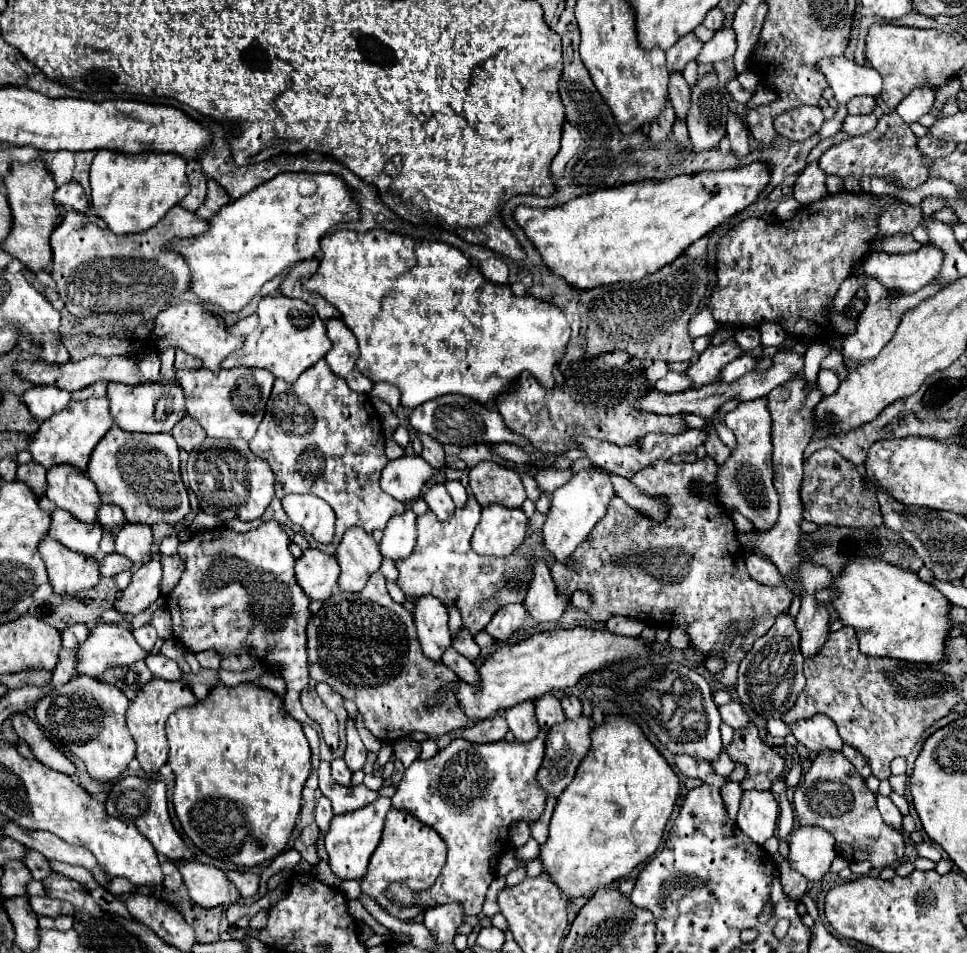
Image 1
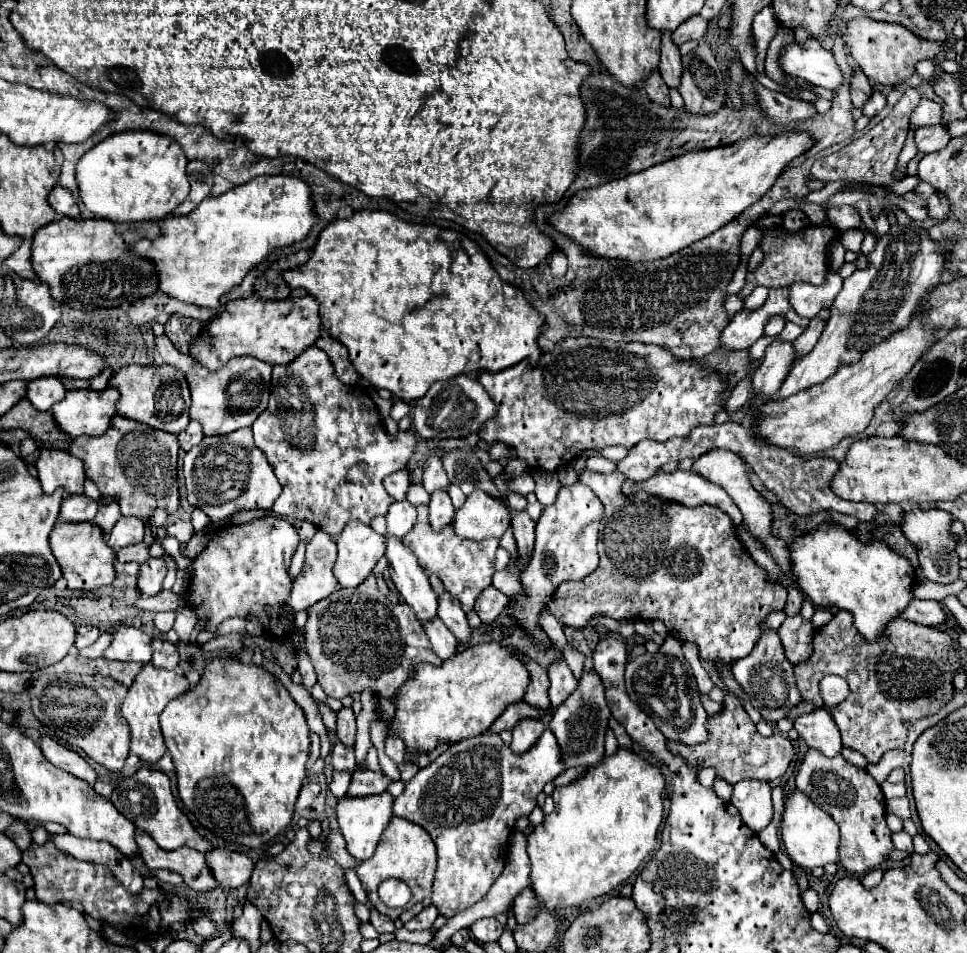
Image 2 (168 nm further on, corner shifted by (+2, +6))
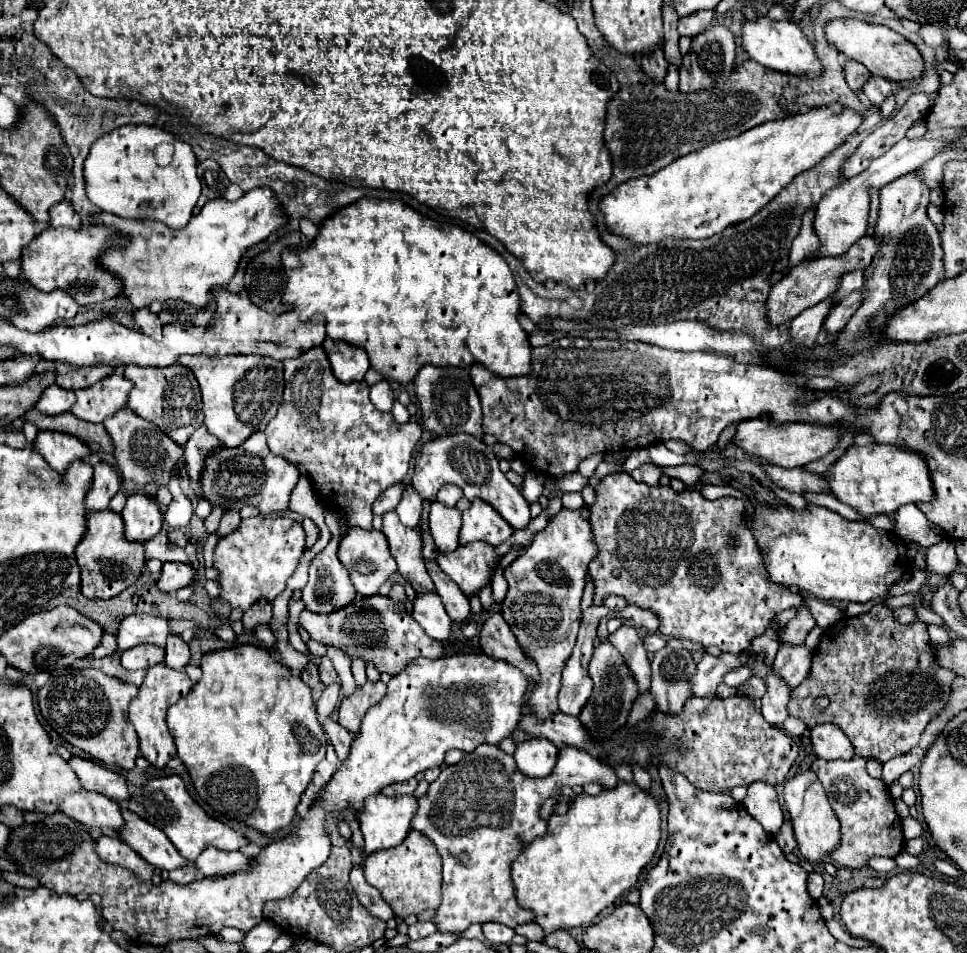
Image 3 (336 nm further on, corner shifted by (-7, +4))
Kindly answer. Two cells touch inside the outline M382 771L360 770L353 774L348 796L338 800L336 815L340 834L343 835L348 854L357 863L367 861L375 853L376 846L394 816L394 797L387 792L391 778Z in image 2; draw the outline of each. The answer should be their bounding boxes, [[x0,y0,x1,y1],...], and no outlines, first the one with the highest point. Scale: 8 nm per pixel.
[[347,770,391,797],[336,791,394,863]]

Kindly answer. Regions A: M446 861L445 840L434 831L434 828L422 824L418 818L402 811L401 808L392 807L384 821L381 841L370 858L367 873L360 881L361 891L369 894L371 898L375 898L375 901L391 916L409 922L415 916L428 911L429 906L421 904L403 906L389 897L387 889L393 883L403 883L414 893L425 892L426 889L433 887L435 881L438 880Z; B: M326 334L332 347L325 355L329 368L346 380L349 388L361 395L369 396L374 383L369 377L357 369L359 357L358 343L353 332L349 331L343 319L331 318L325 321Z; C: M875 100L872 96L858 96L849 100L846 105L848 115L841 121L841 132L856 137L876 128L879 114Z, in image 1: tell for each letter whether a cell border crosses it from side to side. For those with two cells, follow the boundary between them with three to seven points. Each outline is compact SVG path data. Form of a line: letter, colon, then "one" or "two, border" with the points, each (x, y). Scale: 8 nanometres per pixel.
A: one
B: one
C: two, border (876, 112), (862, 114), (848, 115)

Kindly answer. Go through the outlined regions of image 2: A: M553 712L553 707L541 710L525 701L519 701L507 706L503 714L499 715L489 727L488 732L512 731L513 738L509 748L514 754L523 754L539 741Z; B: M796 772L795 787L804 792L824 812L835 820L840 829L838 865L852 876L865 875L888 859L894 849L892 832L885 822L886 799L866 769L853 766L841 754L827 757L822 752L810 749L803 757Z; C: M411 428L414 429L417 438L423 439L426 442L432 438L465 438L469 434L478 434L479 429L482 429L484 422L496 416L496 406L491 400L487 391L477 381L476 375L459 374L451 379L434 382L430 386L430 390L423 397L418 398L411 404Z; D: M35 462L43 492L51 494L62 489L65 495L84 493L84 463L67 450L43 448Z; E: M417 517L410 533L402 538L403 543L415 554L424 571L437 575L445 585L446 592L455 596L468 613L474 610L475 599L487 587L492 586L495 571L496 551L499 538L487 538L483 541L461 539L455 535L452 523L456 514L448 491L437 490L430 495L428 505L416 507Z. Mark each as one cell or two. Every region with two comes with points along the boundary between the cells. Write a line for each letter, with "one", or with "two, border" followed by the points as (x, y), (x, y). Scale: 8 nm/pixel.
A: two, border (546, 722), (540, 719), (524, 717), (512, 731)
B: one
C: one
D: one
E: two, border (428, 505), (427, 519), (432, 529), (438, 531), (447, 525), (451, 525)

